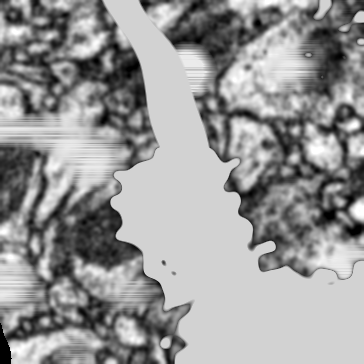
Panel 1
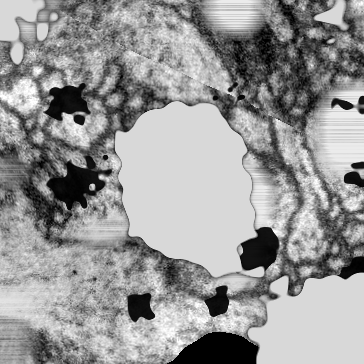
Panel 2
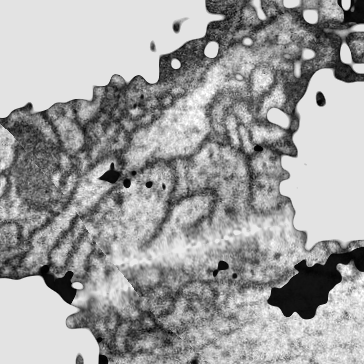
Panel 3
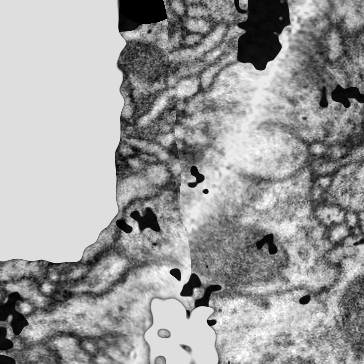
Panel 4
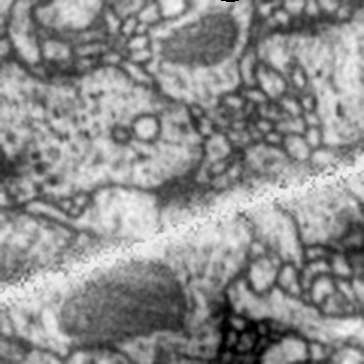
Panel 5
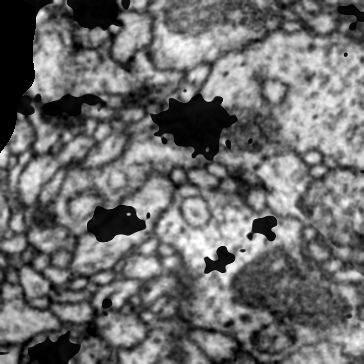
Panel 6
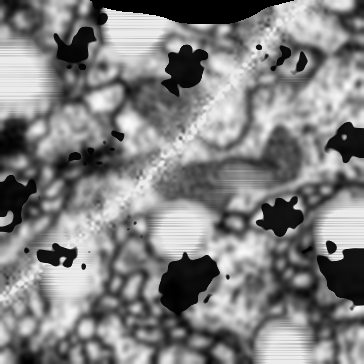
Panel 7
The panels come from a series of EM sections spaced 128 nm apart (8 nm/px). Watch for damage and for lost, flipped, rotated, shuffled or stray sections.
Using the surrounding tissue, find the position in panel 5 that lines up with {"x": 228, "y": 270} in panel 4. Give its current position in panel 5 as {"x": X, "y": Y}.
{"x": 137, "y": 314}

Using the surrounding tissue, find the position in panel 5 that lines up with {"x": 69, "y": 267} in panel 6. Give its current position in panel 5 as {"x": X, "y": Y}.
{"x": 324, "y": 273}

